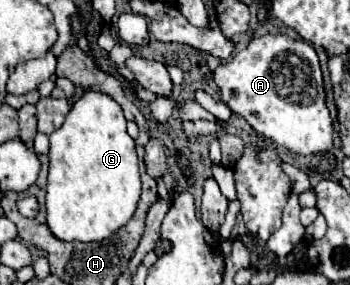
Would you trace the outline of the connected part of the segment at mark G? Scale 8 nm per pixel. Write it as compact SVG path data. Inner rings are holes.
M87 88L73 102L65 124L51 134L49 148L49 180L47 180L47 224L51 232L67 242L93 242L103 240L115 234L121 226L125 226L139 202L141 194L141 178L137 164L135 140L127 134L127 120L123 116L121 106L105 92Z

